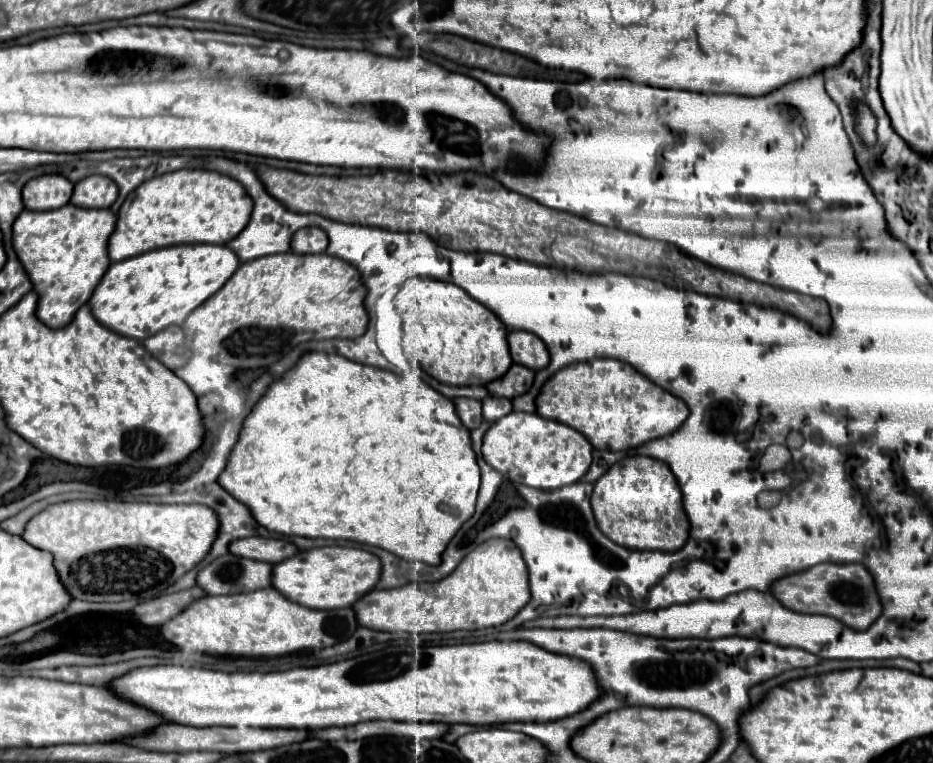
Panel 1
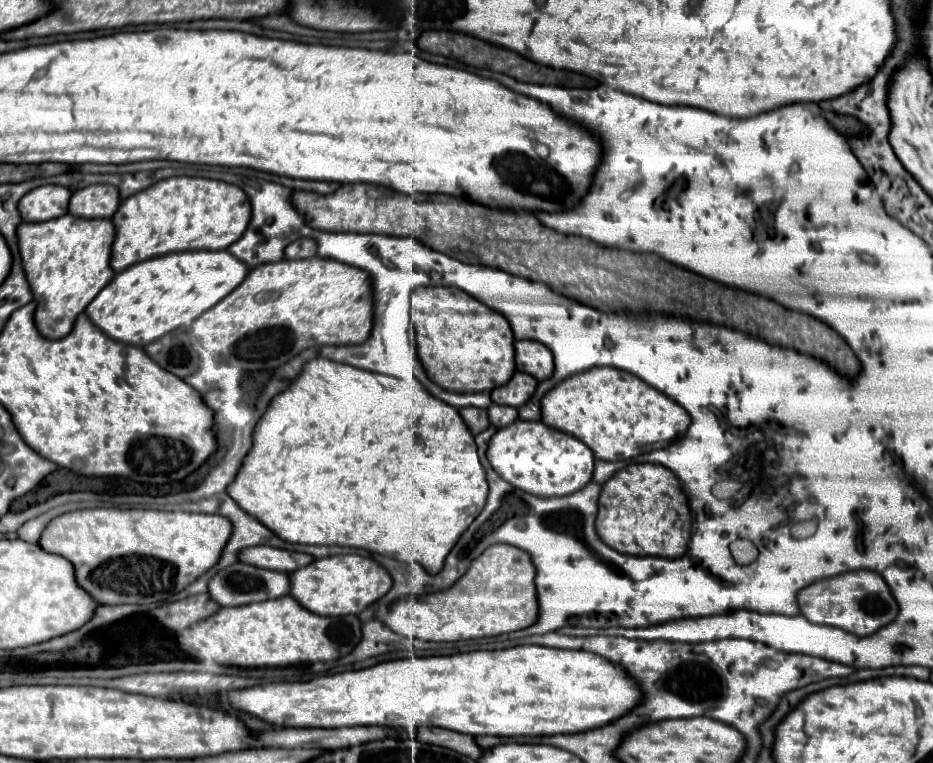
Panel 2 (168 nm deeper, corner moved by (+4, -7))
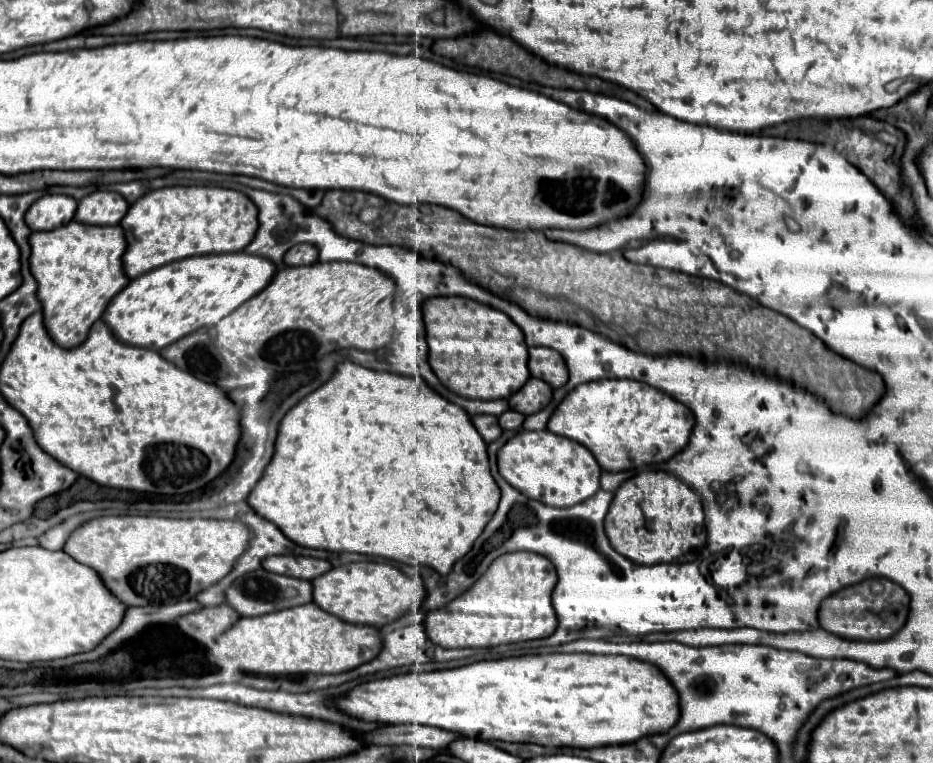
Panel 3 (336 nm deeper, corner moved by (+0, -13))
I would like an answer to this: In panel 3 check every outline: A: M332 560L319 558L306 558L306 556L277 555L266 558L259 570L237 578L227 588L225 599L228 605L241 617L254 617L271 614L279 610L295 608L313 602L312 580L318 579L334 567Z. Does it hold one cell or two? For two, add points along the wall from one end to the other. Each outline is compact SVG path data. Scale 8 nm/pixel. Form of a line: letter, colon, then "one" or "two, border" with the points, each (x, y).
A: two, border (262, 567), (269, 571), (310, 581)

